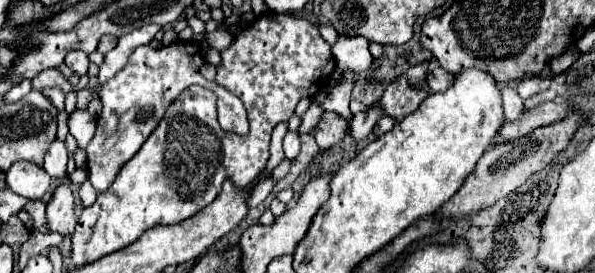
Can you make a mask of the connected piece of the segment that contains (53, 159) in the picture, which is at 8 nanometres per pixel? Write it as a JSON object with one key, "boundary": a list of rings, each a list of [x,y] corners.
{"boundary":[[[55,140],[47,154],[45,154],[45,172],[55,180],[55,182],[65,182],[67,180],[67,150],[65,144]]]}

